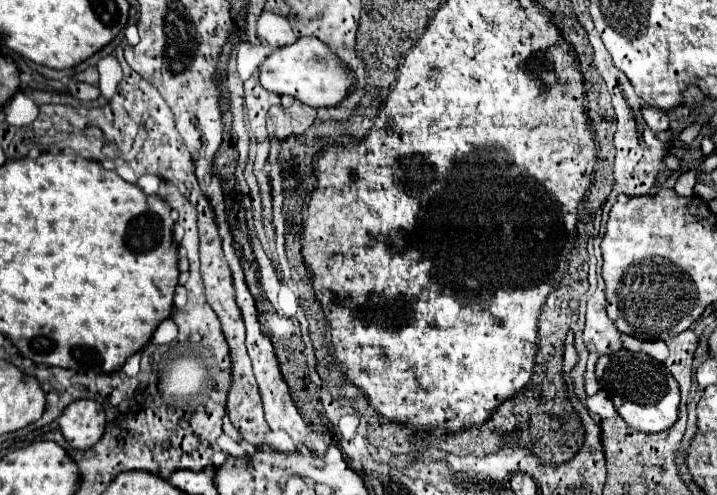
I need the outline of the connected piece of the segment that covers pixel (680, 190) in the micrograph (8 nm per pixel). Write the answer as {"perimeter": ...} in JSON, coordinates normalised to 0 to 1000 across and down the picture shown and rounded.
{"perimeter":[[[960,345],[951,349],[941,376],[940,384],[947,396],[951,398],[964,398],[967,394],[967,380],[972,370],[972,354],[969,345]]]}

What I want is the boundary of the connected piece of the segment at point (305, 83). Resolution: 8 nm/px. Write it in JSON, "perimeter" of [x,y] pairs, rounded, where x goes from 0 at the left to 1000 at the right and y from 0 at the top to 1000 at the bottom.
{"perimeter":[[[416,77],[410,89],[388,97],[365,125],[363,170],[377,186],[402,190],[430,214],[446,218],[477,206],[483,182],[488,178],[488,154],[471,129],[471,117],[463,109],[463,101],[444,77]]]}

